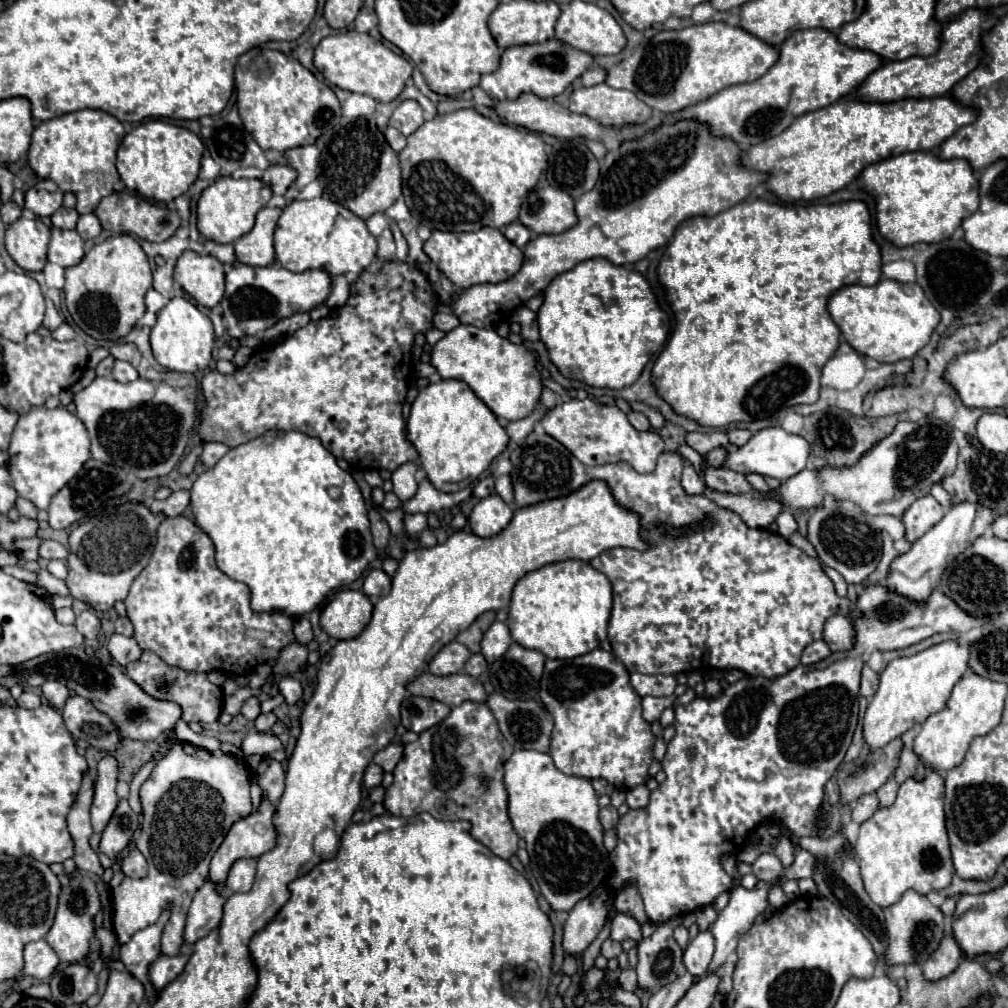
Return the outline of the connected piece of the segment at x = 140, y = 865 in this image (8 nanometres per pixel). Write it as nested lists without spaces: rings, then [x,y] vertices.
[[[132,848],[126,858],[122,862],[114,862],[112,864],[114,870],[122,870],[126,876],[130,878],[144,878],[148,874],[148,864],[146,864],[146,858],[142,856],[140,850]]]

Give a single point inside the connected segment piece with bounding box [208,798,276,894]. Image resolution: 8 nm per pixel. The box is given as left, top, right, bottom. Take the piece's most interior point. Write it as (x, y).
(250, 837)

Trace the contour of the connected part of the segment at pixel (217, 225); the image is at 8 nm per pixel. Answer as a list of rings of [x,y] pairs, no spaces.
[[[218,178],[214,184],[210,184],[196,206],[196,226],[202,238],[214,240],[218,244],[232,244],[240,236],[248,234],[252,230],[256,212],[268,204],[272,198],[270,188],[266,188],[258,178]]]

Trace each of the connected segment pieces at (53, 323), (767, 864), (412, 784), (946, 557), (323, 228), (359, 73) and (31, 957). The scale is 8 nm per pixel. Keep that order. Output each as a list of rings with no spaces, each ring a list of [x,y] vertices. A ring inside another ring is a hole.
[[[46,298],[46,316],[44,316],[42,326],[46,326],[48,330],[56,330],[60,324],[62,324],[62,318],[58,316],[58,312],[56,312],[56,308],[54,308],[54,304],[52,304],[52,300]]]
[[[768,852],[760,854],[752,864],[742,862],[742,864],[738,866],[738,872],[740,872],[742,876],[754,874],[758,880],[764,880],[764,882],[774,882],[774,880],[782,874],[782,870],[784,870],[784,868],[782,868],[780,860],[778,860],[774,854],[768,854]]]
[[[462,702],[452,708],[446,720],[424,730],[416,742],[404,746],[404,758],[394,770],[394,784],[386,790],[384,806],[390,814],[404,818],[428,812],[438,820],[468,820],[472,824],[472,836],[488,846],[496,856],[508,860],[516,854],[520,840],[508,818],[508,792],[504,788],[504,764],[512,752],[514,748],[504,740],[490,708],[486,704]]]
[[[970,502],[954,504],[932,530],[928,530],[920,540],[916,540],[910,546],[908,552],[894,558],[884,586],[890,592],[896,592],[912,602],[926,602],[932,590],[940,584],[940,576],[944,574],[948,564],[952,564],[952,560],[960,552],[964,552],[964,548],[968,548],[978,536],[982,536],[994,518],[996,514],[980,504],[970,504]]]
[[[321,196],[314,200],[294,200],[282,210],[274,232],[274,250],[280,266],[290,272],[326,270],[338,276],[346,272],[364,272],[376,260],[378,244],[362,218],[342,204]]]
[[[356,30],[326,36],[314,50],[314,66],[334,86],[356,94],[368,94],[378,102],[392,102],[412,76],[412,64],[404,56],[392,52],[372,36],[360,34]]]
[[[38,940],[38,942],[30,942],[24,946],[24,962],[26,966],[22,972],[26,976],[48,980],[58,966],[58,956],[46,940]]]

